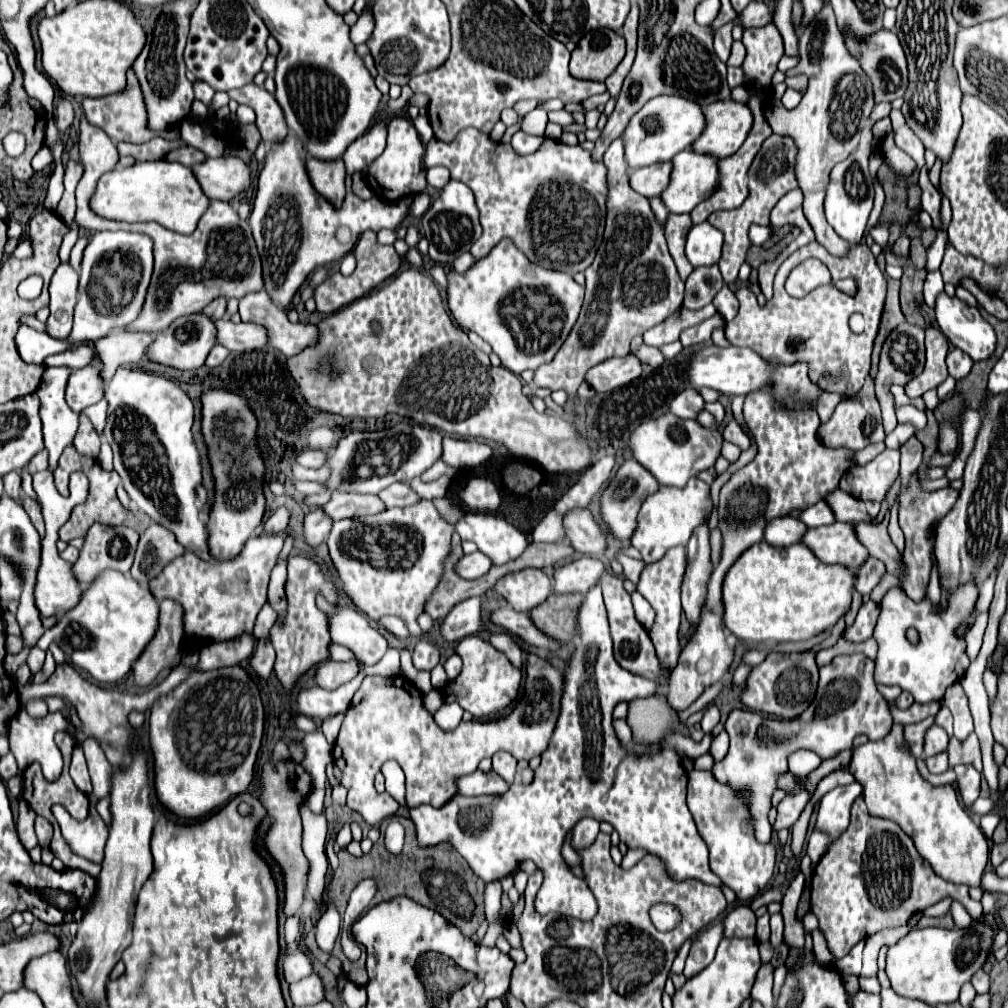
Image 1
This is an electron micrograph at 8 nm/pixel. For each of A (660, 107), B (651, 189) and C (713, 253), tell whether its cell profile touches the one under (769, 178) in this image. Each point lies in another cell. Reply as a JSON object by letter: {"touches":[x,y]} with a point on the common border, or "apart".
{"A":"apart","B":"apart","C":{"touches":[723,237]}}

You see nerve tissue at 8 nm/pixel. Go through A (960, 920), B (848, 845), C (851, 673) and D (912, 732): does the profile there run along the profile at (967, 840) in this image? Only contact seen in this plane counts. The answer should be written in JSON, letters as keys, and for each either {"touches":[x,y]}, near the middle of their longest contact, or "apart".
{"A":"apart","B":{"touches":[912,842]},"C":{"touches":[884,735]},"D":{"touches":[908,744]}}

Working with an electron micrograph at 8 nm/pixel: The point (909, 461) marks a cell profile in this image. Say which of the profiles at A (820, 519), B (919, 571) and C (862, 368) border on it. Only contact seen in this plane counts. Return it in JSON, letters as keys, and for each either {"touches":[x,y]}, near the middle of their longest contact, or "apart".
{"A":"apart","B":{"touches":[909,478]},"C":"apart"}

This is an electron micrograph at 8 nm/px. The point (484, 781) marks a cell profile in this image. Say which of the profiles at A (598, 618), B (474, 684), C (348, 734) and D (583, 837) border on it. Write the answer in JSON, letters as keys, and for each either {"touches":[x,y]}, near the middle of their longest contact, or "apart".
{"A":{"touches":[484,794]},"B":"apart","C":{"touches":[462,775]},"D":"apart"}

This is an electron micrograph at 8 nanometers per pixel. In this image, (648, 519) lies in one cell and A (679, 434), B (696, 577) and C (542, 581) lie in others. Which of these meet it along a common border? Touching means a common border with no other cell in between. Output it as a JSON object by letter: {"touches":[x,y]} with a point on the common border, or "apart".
{"A":{"touches":[677,486]},"B":{"touches":[692,533]},"C":"apart"}

